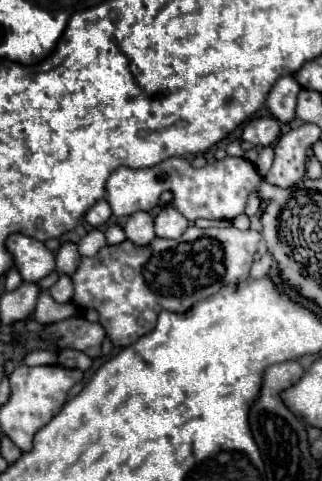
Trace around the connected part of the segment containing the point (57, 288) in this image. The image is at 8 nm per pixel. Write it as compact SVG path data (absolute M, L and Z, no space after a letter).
M60 276L60 280L50 288L50 296L60 304L70 302L72 300L72 280L68 276Z

